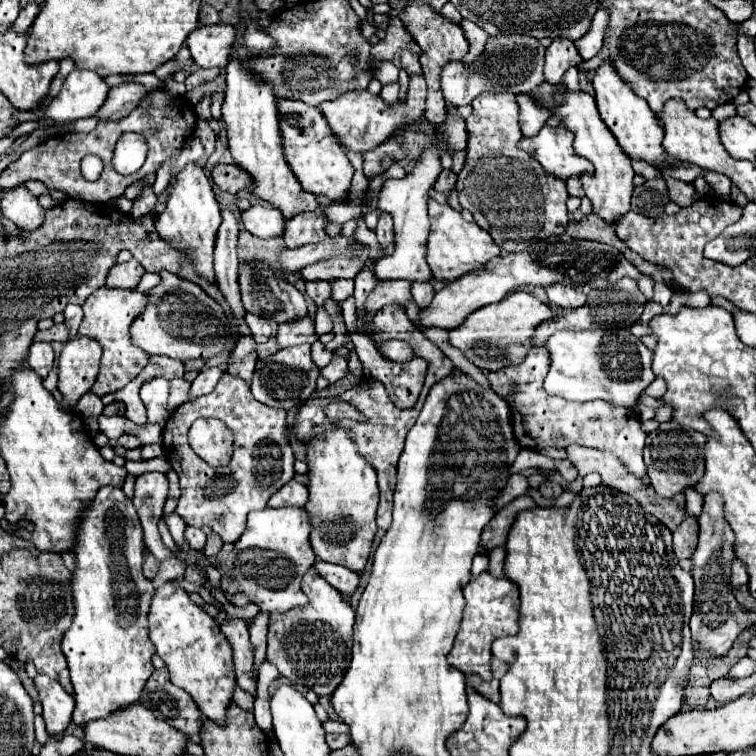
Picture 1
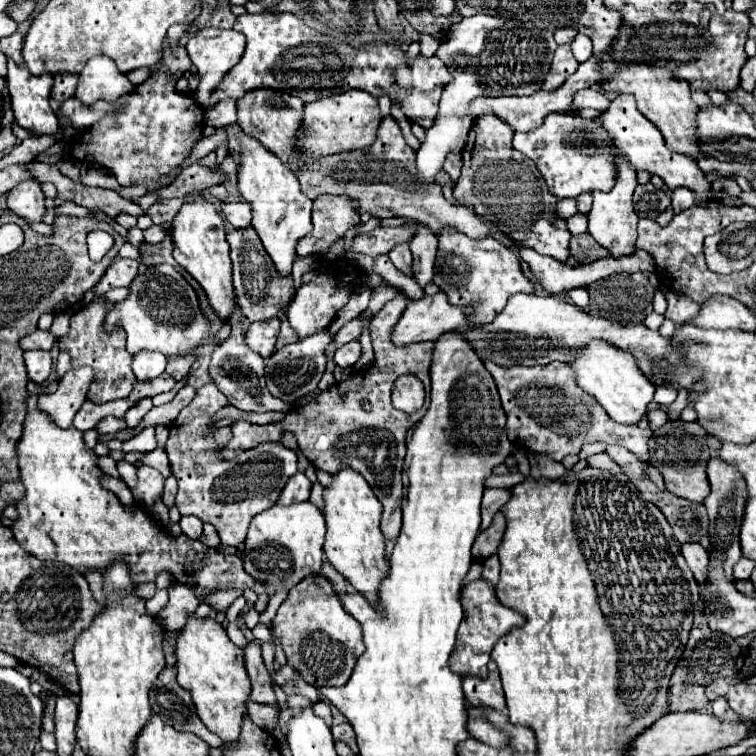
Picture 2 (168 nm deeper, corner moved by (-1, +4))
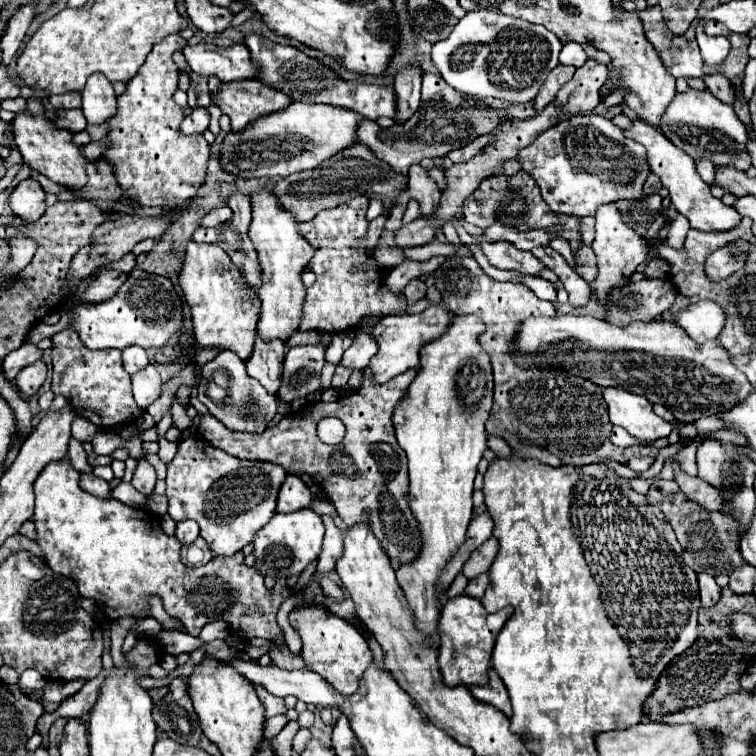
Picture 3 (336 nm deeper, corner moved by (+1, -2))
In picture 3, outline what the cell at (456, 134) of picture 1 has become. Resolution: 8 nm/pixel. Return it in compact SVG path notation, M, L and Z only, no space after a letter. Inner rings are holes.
M470 11L458 21L448 39L432 45L432 63L442 79L462 95L528 103L558 65L560 49L560 39L546 27L492 11Z

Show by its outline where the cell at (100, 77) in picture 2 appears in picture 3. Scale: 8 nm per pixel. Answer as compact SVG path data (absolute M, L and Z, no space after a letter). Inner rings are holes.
M92 73L82 91L82 111L88 123L104 123L116 113L116 93L104 73Z

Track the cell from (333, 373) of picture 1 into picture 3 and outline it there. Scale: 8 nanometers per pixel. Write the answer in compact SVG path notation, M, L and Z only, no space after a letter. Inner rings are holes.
M358 333L352 345L346 349L340 365L348 369L364 369L370 363L372 355L376 355L376 351L378 351L376 341L366 333Z

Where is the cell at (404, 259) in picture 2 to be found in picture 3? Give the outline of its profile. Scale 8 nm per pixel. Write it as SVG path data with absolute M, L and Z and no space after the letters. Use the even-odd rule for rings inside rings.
M410 279L408 285L406 285L406 289L404 289L404 297L406 297L408 303L422 299L424 293L426 293L426 285L424 285L422 279Z

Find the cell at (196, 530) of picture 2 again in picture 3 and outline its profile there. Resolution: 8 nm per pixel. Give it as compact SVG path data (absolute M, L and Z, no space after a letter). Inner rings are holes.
M182 521L180 525L178 525L178 529L176 529L176 537L178 537L178 541L182 543L182 545L190 545L190 543L194 543L196 541L196 537L198 537L198 525L194 523L194 521Z

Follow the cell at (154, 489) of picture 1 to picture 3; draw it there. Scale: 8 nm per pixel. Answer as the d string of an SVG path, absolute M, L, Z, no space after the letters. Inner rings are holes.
M144 459L138 463L136 467L136 473L134 473L134 479L132 479L132 485L144 493L144 495L150 495L154 491L154 483L156 483L156 471L154 467Z

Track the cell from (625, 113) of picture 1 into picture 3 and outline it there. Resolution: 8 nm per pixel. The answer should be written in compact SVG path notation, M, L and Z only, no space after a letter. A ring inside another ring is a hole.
M634 119L632 127L624 129L624 135L628 135L630 139L634 139L646 147L646 159L648 159L650 171L660 177L662 185L670 191L672 205L676 207L678 213L688 217L690 227L700 229L700 231L728 231L728 227L732 229L740 221L740 215L732 207L724 205L720 199L716 199L710 193L710 185L700 179L690 155L680 151L670 139L666 139L662 135L662 131L654 129L652 125L648 125L640 119Z

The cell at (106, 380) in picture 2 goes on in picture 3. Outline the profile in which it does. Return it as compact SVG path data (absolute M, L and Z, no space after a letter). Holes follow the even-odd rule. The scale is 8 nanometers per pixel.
M72 327L56 333L52 341L52 391L62 393L80 417L98 427L116 427L142 415L132 397L130 375L122 367L122 351L88 351Z

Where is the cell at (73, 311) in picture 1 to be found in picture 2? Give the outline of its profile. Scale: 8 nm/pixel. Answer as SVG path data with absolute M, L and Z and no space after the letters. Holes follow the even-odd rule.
M60 351L58 363L56 363L56 381L60 381L68 369L70 369L70 355L66 351Z

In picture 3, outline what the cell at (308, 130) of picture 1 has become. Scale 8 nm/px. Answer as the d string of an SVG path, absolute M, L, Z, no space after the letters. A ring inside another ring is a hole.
M244 79L244 81L230 81L230 83L224 83L218 93L216 93L216 103L218 107L222 109L222 113L226 113L232 121L232 131L238 133L238 131L244 131L252 121L260 119L260 117L266 117L268 113L276 113L276 111L282 111L286 109L292 101L288 99L288 95L260 83L260 81L252 81L252 79Z

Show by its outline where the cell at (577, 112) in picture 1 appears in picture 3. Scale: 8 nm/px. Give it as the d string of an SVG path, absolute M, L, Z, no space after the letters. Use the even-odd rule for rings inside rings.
M606 203L596 209L596 237L592 249L598 257L598 277L594 281L594 291L598 295L598 301L602 301L612 287L624 285L626 283L624 279L632 275L642 261L648 259L648 241L636 235L636 231L630 231L630 227L622 221L616 203Z

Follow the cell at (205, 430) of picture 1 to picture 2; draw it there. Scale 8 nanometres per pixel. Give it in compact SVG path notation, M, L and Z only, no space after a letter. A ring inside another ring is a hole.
M398 295L396 299L388 301L382 311L378 311L370 321L370 337L374 347L374 363L368 369L362 369L354 373L350 379L336 383L328 391L322 391L316 401L304 405L298 411L288 411L286 417L278 423L268 425L254 425L248 421L236 421L232 425L232 443L236 449L226 449L222 455L232 457L240 451L254 449L260 443L266 441L280 441L282 435L288 431L296 437L300 453L316 467L330 475L336 475L344 467L350 467L358 471L368 485L376 491L374 495L384 507L382 513L382 529L384 537L390 541L396 541L402 529L402 463L406 455L406 431L410 429L410 415L404 411L398 411L392 407L390 393L392 385L400 375L426 375L430 369L432 349L434 341L430 343L418 343L418 345L406 345L398 349L390 341L390 333L394 325L398 323L398 317L406 309L404 295Z

